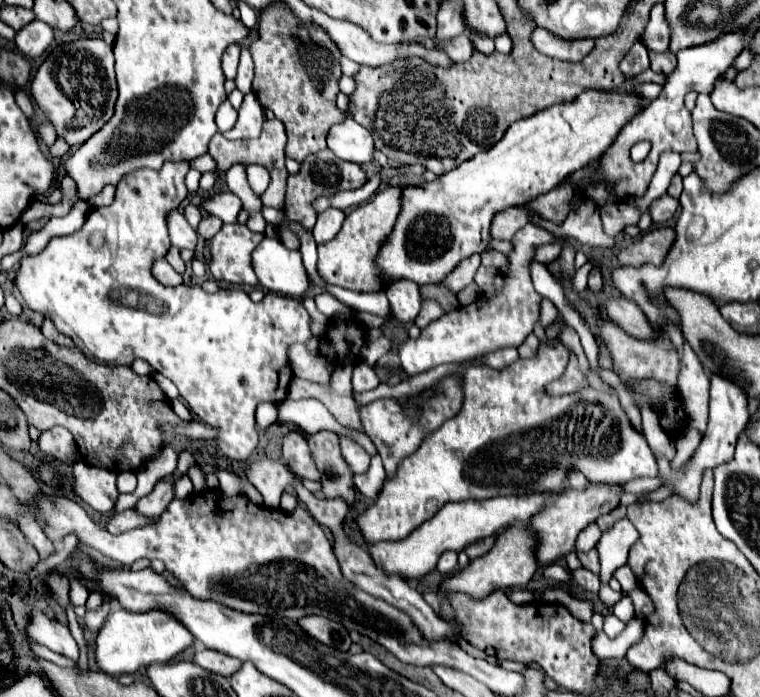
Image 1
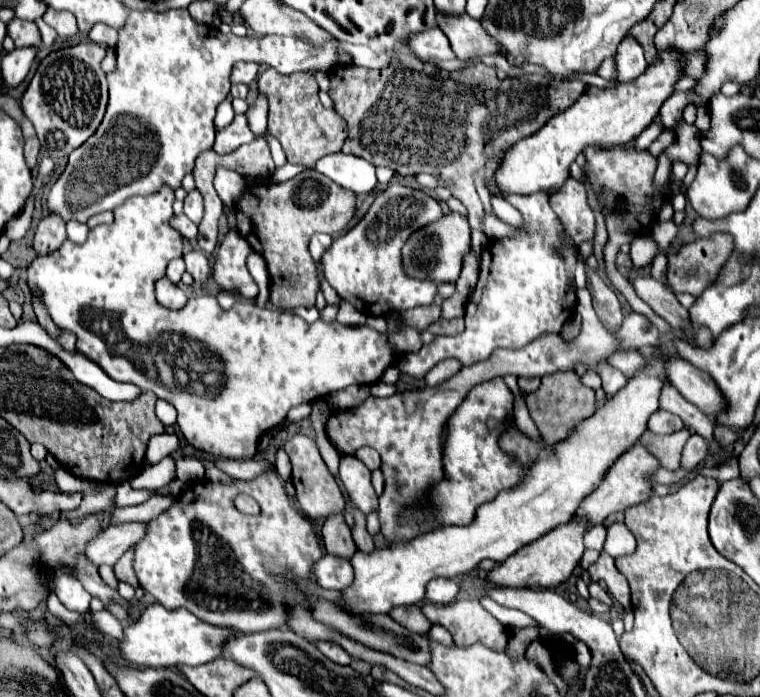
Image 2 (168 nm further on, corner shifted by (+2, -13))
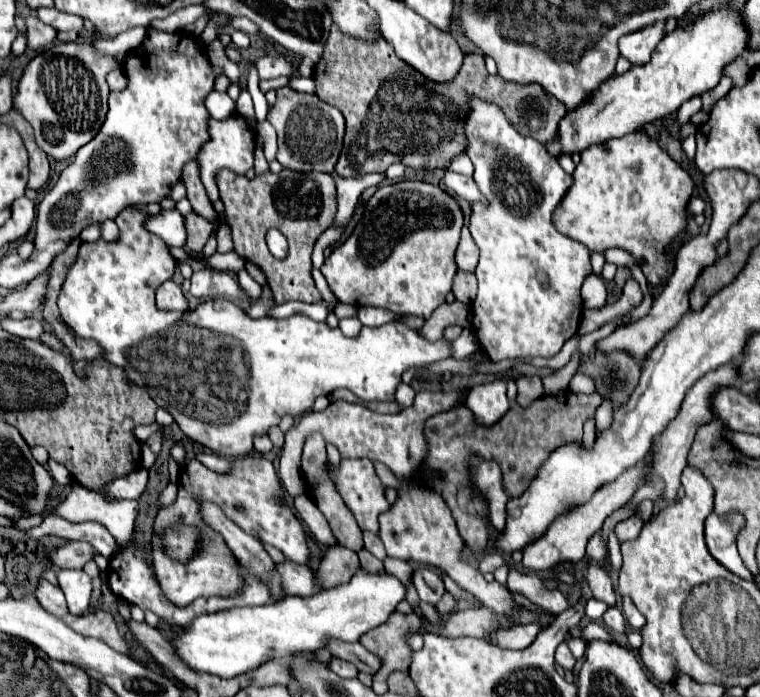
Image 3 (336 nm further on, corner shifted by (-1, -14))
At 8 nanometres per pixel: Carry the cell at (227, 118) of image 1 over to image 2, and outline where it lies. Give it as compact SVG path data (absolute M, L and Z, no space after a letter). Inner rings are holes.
M226 99L224 103L220 103L216 107L216 129L222 129L222 127L230 125L232 119L234 119L234 109L232 109L230 99Z

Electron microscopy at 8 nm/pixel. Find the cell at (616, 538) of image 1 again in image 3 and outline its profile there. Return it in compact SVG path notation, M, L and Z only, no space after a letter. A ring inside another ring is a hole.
M631 516L631 518L623 520L623 522L619 522L615 526L615 534L617 534L619 544L635 540L639 536L639 532L641 532L641 526L643 526L643 520L639 516Z

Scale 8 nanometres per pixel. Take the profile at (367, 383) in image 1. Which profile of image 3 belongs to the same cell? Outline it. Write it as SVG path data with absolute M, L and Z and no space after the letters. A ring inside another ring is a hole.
M397 388L397 390L395 390L395 402L397 402L401 408L409 406L409 404L413 402L413 398L415 398L415 390L413 390L413 388Z

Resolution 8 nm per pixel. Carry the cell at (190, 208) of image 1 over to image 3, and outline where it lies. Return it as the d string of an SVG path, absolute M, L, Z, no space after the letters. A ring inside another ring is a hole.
M165 210L163 214L151 216L147 220L147 230L161 236L169 246L185 246L187 228L179 210Z

